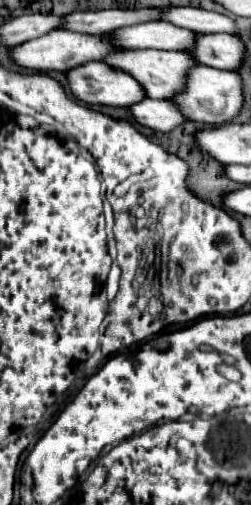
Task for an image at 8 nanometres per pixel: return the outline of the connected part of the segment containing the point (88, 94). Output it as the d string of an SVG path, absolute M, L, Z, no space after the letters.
M88 61L66 73L70 91L76 99L88 105L128 107L142 101L144 89L124 73L116 73L102 61Z

